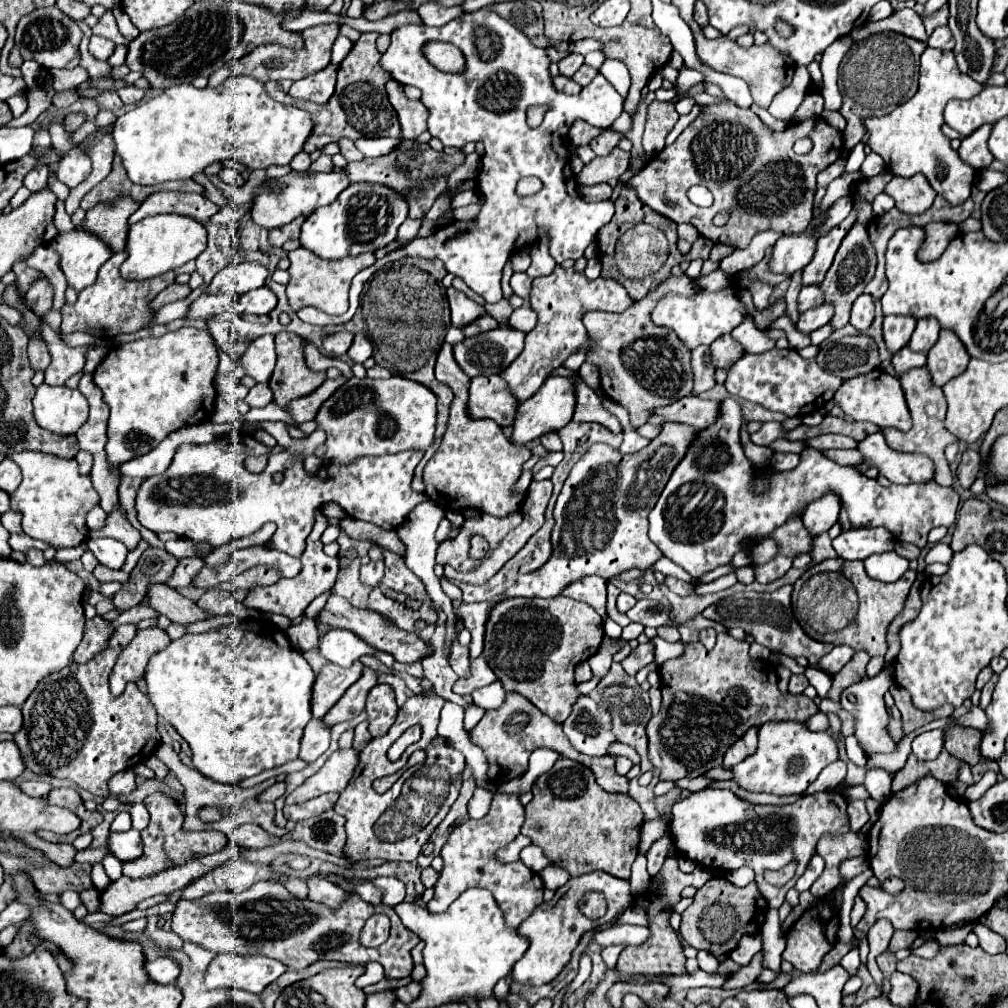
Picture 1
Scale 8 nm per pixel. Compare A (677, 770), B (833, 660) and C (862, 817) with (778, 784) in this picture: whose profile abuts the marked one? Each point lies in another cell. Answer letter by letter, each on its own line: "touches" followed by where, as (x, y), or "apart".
A: touches (783, 721)
B: apart
C: apart

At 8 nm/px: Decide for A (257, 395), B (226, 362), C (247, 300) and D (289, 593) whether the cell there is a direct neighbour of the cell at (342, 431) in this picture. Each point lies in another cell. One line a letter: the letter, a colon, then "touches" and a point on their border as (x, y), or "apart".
A: apart
B: apart
C: apart
D: apart

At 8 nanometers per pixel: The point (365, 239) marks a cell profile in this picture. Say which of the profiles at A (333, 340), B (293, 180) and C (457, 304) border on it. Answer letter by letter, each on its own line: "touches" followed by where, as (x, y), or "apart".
A: apart
B: touches (330, 202)
C: apart

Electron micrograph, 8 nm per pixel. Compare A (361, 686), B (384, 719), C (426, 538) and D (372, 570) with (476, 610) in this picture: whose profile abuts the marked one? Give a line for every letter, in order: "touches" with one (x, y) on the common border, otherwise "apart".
A: apart
B: apart
C: touches (458, 616)
D: apart

